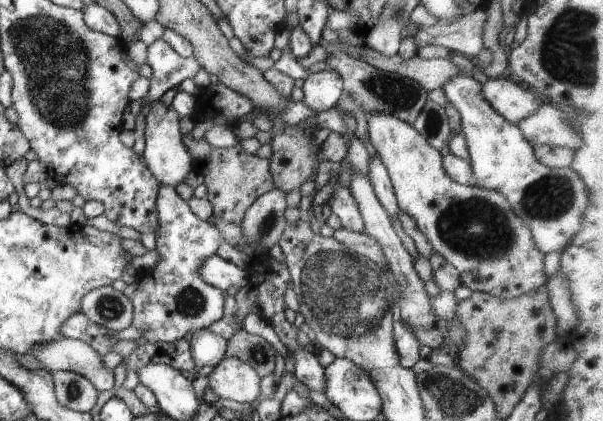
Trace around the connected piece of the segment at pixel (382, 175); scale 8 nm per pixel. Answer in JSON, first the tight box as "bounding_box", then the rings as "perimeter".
{"bounding_box":[366,154,399,218],"perimeter":[[[378,154],[370,157],[370,168],[366,175],[373,186],[377,199],[384,205],[391,218],[399,213],[399,206],[393,191],[392,181],[387,168],[383,165]]]}

